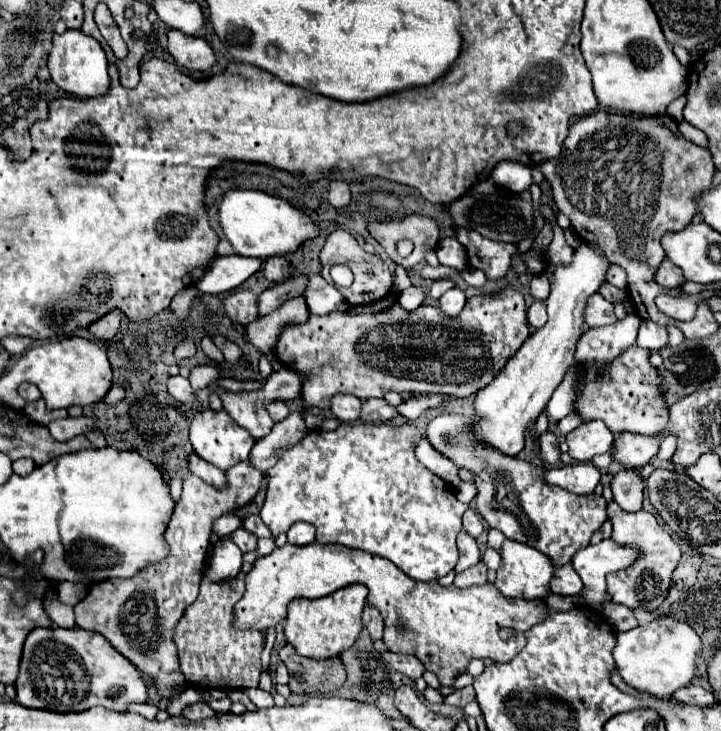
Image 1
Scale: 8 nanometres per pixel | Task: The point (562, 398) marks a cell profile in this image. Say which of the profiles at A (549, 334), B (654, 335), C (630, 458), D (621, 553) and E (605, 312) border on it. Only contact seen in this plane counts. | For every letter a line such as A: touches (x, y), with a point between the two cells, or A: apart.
A: touches (557, 387)
B: apart
C: apart
D: apart
E: apart

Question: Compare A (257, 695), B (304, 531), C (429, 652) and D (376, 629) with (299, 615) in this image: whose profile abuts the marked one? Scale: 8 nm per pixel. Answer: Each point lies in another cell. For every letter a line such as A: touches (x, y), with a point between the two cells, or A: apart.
A: apart
B: apart
C: touches (328, 595)
D: touches (361, 616)

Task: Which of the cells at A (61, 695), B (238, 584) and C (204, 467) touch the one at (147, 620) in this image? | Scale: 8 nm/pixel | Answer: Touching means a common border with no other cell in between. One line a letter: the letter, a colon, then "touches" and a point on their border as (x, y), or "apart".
A: touches (116, 649)
B: touches (175, 627)
C: touches (213, 485)

